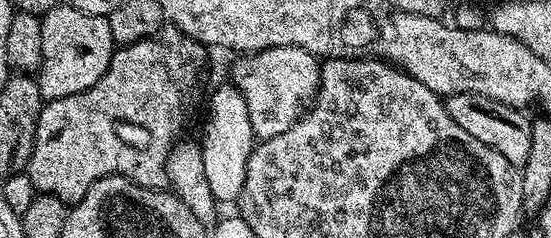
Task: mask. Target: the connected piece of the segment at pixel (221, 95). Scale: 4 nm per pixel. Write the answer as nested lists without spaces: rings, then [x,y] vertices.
[[[231,85],[220,87],[208,103],[208,124],[202,138],[202,165],[206,169],[206,179],[210,181],[210,191],[221,204],[235,204],[239,200],[246,181],[246,165],[254,146],[254,136],[248,110],[240,91]]]

